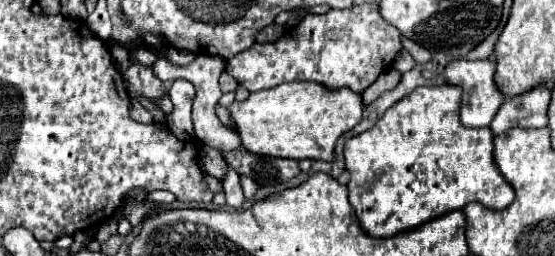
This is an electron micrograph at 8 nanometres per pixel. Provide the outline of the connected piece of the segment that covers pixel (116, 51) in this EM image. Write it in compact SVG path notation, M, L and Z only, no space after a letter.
M116 44L116 46L111 48L111 56L113 63L116 64L116 68L120 72L126 72L126 68L130 66L130 62L128 62L128 48L122 46L122 50L120 50L120 46Z

